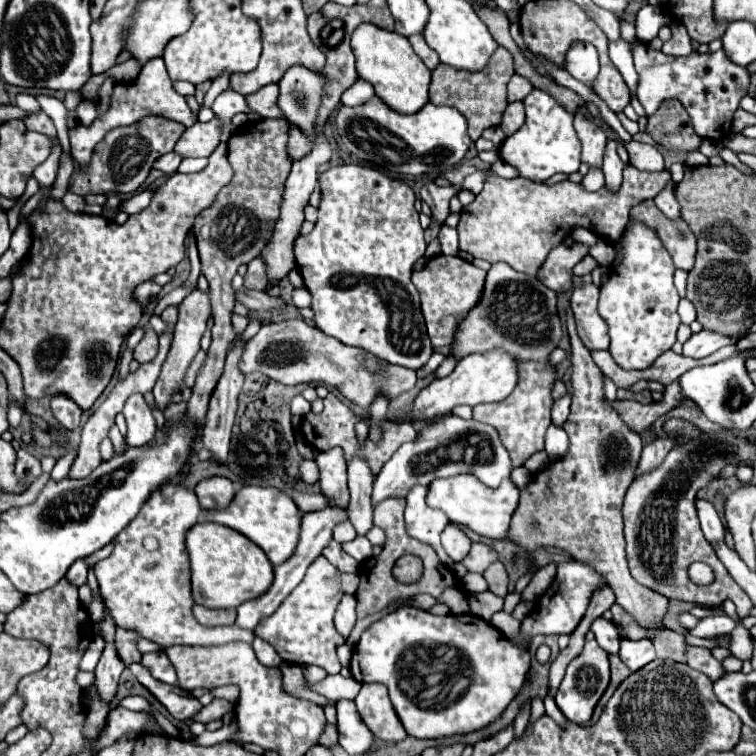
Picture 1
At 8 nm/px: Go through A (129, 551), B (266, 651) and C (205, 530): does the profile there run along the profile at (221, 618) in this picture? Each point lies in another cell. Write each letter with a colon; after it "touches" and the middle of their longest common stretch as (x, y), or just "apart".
A: touches (206, 626)
B: apart
C: touches (214, 608)

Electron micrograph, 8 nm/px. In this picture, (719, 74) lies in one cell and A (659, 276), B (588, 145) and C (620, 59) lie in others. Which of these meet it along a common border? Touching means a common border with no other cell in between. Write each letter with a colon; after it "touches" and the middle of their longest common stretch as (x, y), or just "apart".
A: apart
B: apart
C: touches (634, 66)

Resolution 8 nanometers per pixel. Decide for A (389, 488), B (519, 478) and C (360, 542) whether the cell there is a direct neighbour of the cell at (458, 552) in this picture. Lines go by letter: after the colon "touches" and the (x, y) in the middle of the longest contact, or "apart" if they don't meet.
A: apart
B: apart
C: apart

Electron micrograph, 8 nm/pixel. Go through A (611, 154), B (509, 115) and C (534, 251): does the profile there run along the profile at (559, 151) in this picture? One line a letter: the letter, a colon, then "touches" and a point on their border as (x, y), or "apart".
A: apart
B: touches (523, 121)
C: touches (531, 180)

